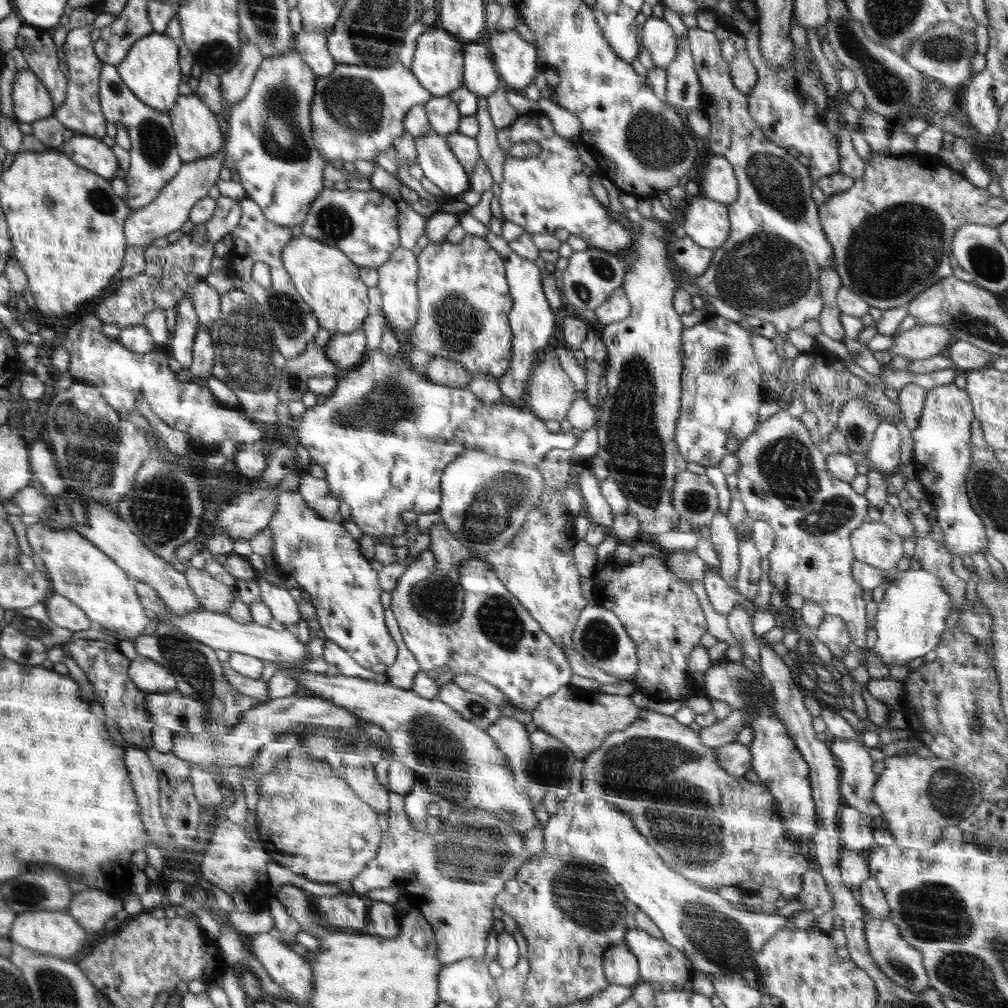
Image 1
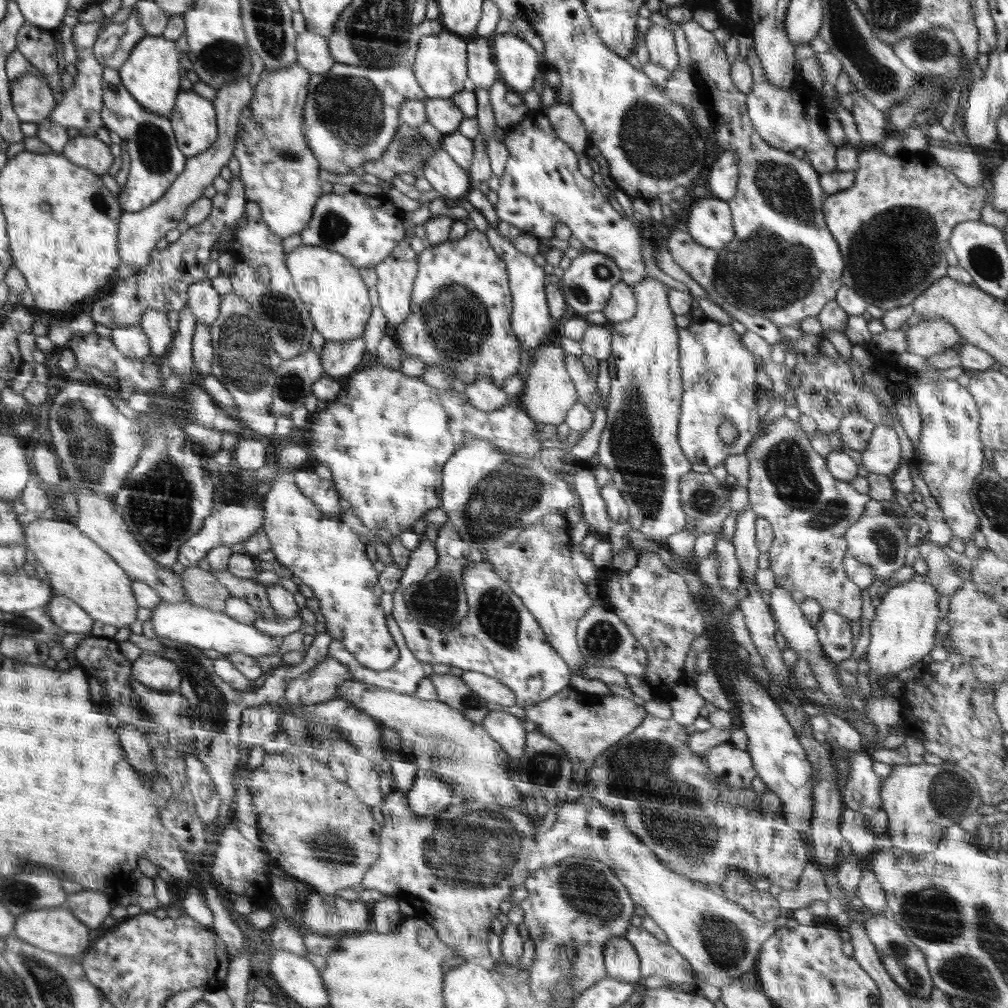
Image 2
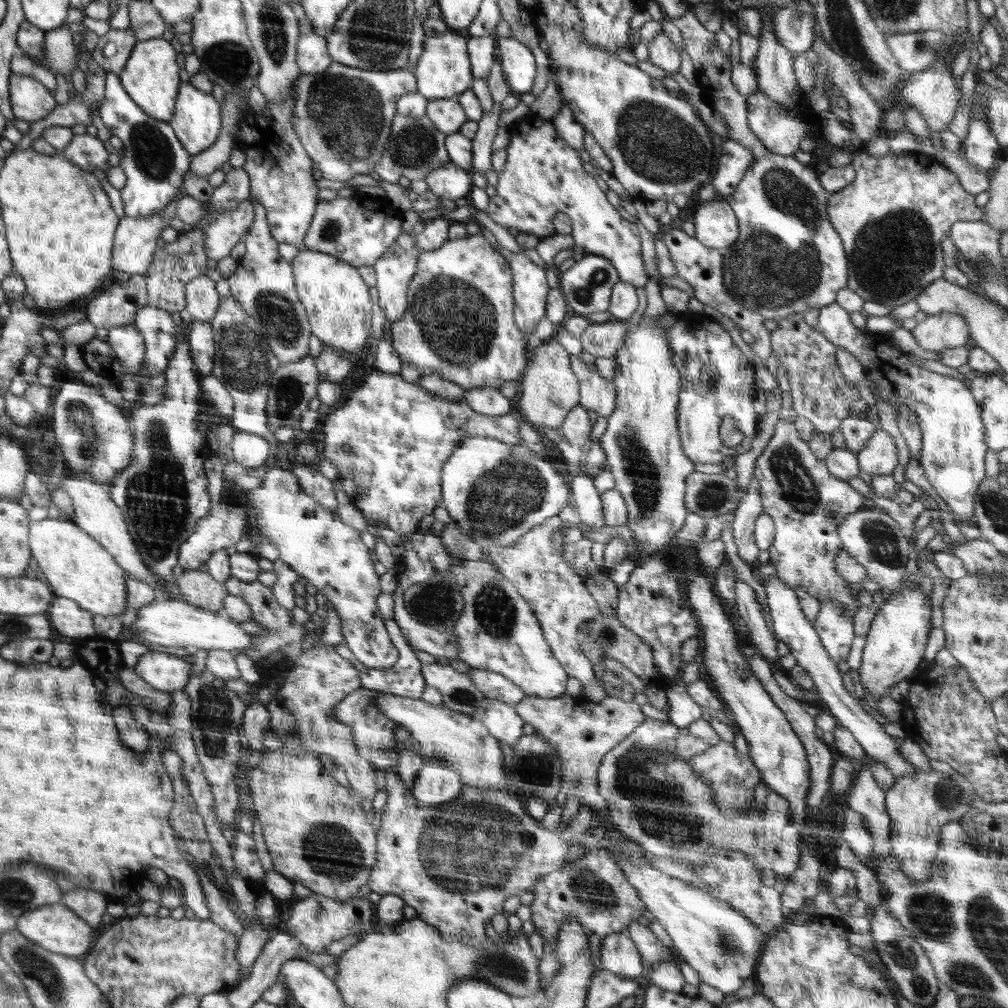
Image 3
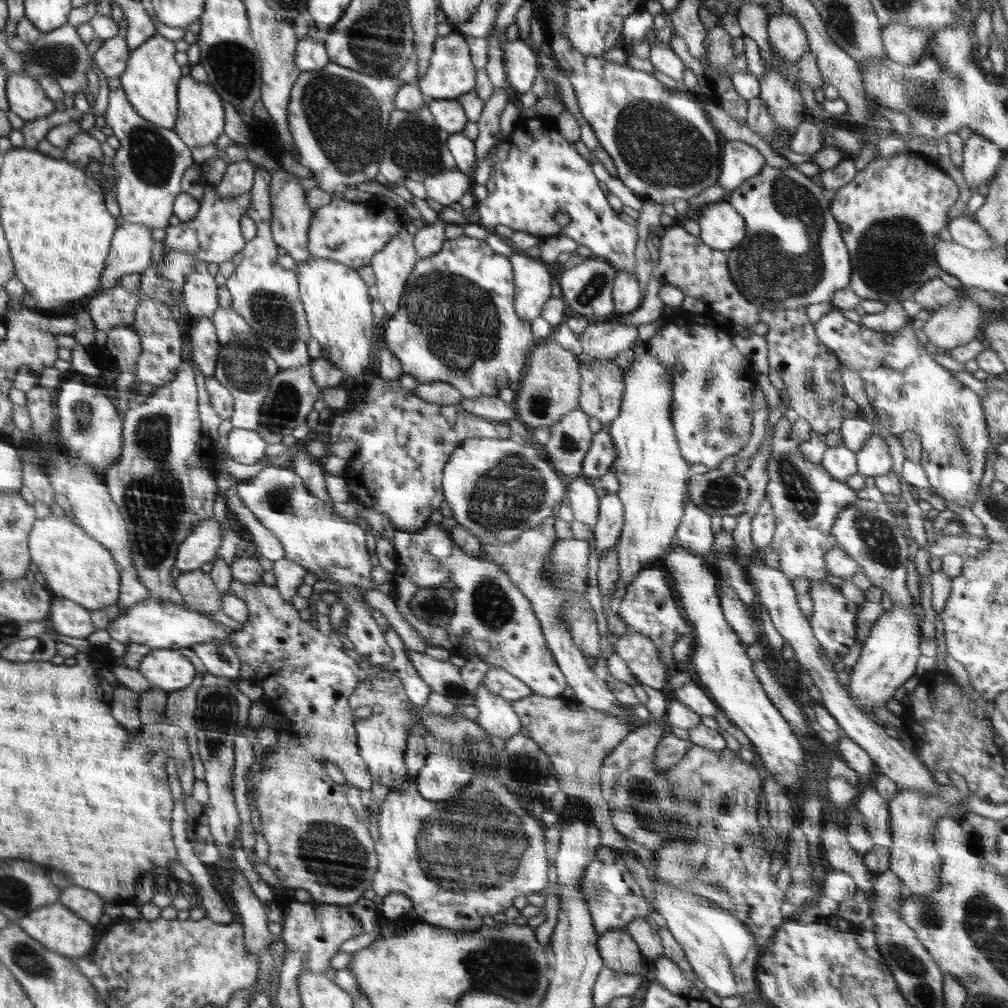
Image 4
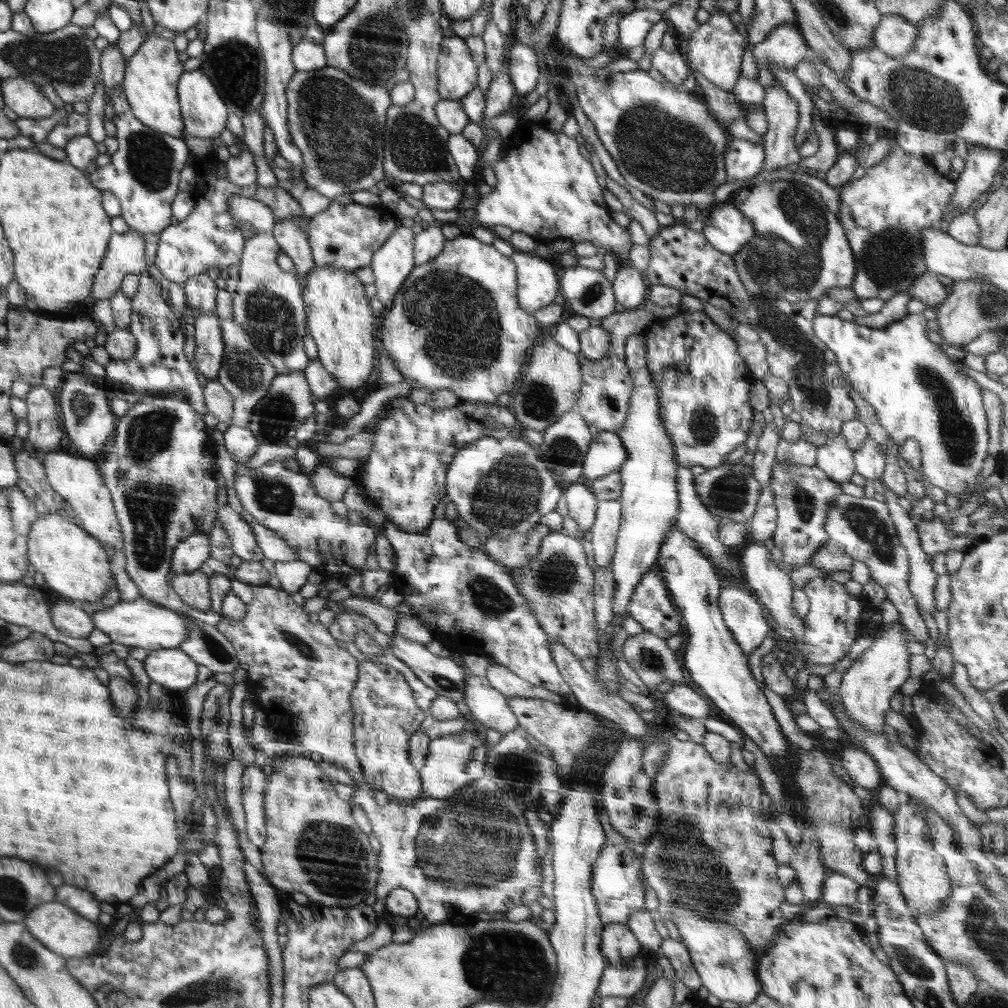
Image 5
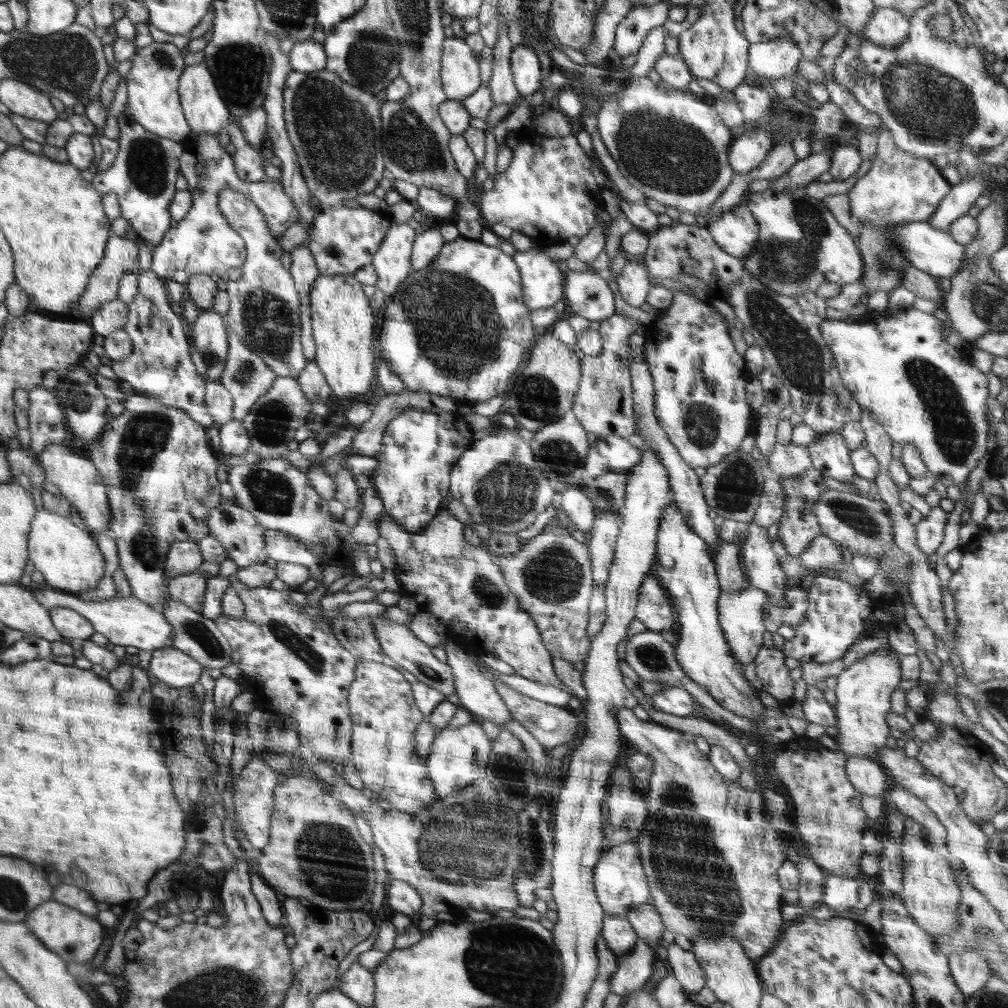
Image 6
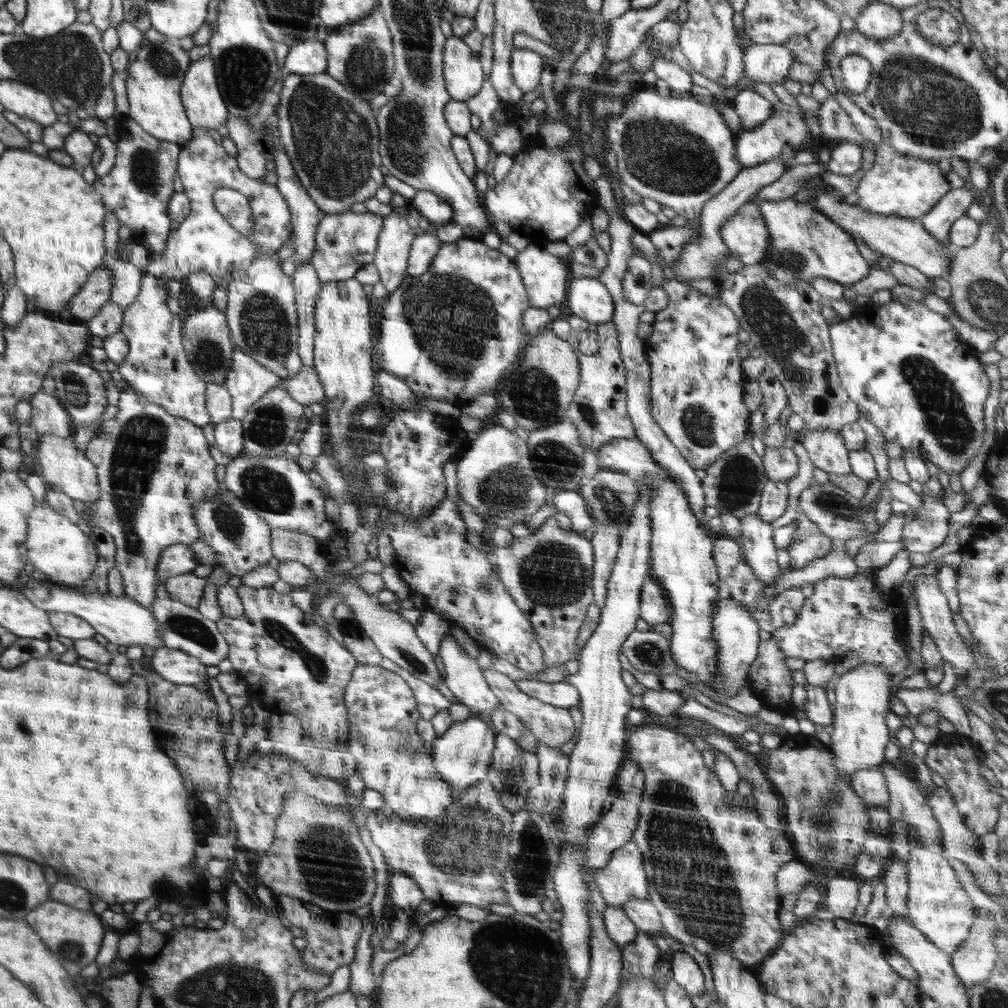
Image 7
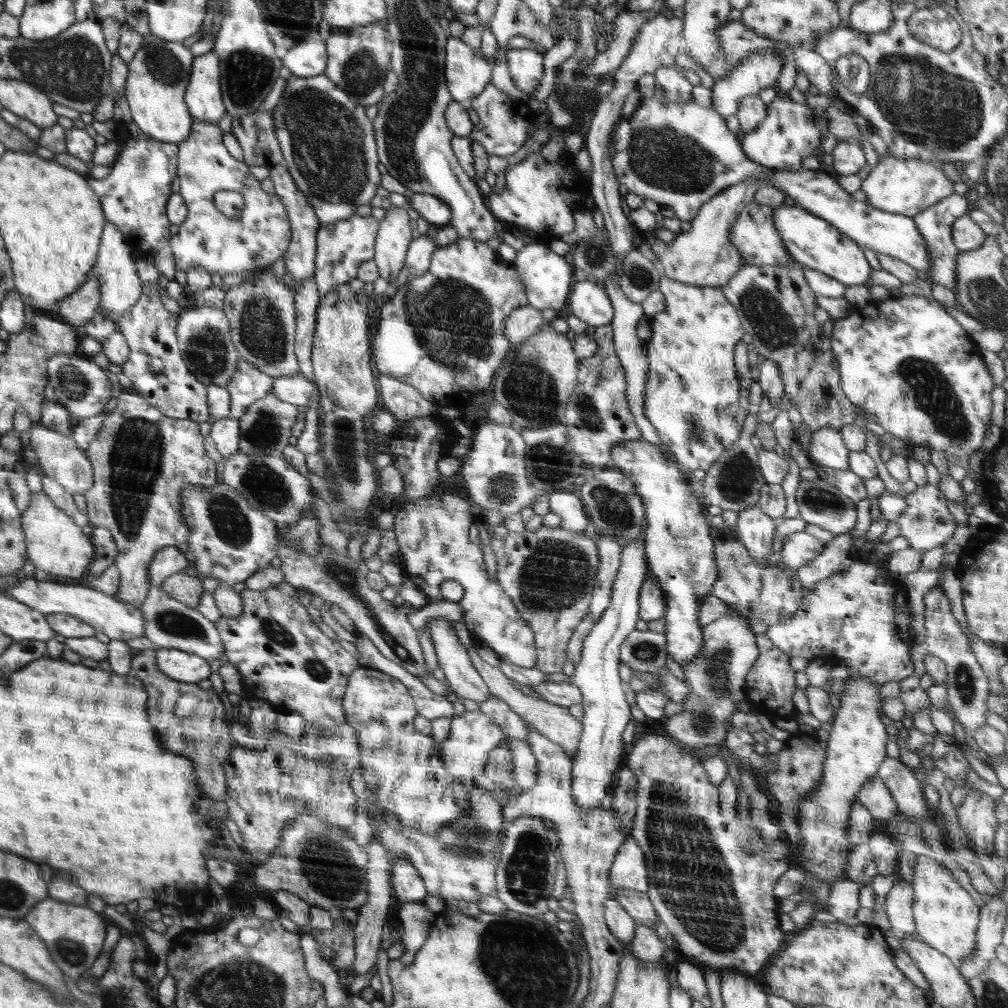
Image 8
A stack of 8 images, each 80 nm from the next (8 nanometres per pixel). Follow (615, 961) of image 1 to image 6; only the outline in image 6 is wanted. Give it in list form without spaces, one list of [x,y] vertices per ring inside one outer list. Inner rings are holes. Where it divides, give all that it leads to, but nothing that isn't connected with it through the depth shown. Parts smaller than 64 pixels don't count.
[[[605,914],[601,934],[607,947],[616,954],[616,959],[628,954],[637,943],[637,934],[625,916]]]

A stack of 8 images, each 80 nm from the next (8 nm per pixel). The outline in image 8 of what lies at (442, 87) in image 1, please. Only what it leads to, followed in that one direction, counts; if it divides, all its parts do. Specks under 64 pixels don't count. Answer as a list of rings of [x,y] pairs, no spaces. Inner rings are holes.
[[[449,37],[445,44],[445,79],[454,101],[468,105],[491,82],[495,64],[488,64],[487,57],[480,48],[468,46],[460,37]]]

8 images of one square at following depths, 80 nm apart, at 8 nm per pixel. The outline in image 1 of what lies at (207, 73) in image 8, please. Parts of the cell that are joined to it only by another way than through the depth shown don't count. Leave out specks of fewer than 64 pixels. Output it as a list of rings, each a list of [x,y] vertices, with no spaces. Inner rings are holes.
[[[187,92],[168,113],[176,131],[181,160],[192,162],[216,155],[223,144],[223,132],[218,118],[200,97]]]

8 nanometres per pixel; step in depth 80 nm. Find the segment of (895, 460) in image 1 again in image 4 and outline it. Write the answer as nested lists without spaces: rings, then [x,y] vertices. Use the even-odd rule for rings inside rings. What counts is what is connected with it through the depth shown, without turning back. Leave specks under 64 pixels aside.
[[[874,432],[864,446],[855,453],[859,473],[865,478],[883,476],[892,468],[888,444],[877,432]]]

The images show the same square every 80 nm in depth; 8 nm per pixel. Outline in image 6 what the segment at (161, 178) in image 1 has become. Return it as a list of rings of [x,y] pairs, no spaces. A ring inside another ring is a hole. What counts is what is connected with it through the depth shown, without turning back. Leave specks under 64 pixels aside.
[[[122,113],[117,121],[120,128],[117,139],[120,151],[107,170],[95,172],[92,186],[100,194],[114,193],[121,208],[120,216],[129,222],[139,240],[146,239],[156,247],[168,230],[173,228],[170,206],[174,202],[172,198],[178,194],[174,182],[178,178],[179,160],[184,148],[180,142],[168,140],[145,129],[132,115]]]

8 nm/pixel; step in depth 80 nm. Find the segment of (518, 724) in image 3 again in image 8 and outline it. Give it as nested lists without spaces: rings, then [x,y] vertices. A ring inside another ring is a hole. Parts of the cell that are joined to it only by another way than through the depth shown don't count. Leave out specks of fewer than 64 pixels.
[[[436,616],[427,620],[424,629],[427,629],[432,636],[438,666],[444,670],[444,676],[447,684],[449,684],[451,697],[464,703],[469,700],[480,705],[489,699],[489,690],[487,689],[486,683],[482,680],[480,673],[473,665],[467,648],[460,643],[460,640],[456,636],[457,632],[454,630],[453,625],[454,622],[445,616]]]

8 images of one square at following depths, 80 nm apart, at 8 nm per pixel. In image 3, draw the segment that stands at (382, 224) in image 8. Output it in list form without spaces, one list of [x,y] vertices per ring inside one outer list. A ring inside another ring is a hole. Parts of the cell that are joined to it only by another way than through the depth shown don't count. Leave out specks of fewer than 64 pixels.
[[[404,232],[371,266],[375,270],[378,304],[388,324],[404,316],[408,285],[417,271],[419,251],[411,235]]]

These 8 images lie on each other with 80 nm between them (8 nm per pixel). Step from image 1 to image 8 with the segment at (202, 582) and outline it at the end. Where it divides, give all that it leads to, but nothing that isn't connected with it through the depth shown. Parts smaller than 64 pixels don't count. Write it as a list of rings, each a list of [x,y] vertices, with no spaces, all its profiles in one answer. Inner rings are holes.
[[[174,573],[161,584],[161,589],[180,603],[196,608],[202,596],[202,582],[186,573]]]

